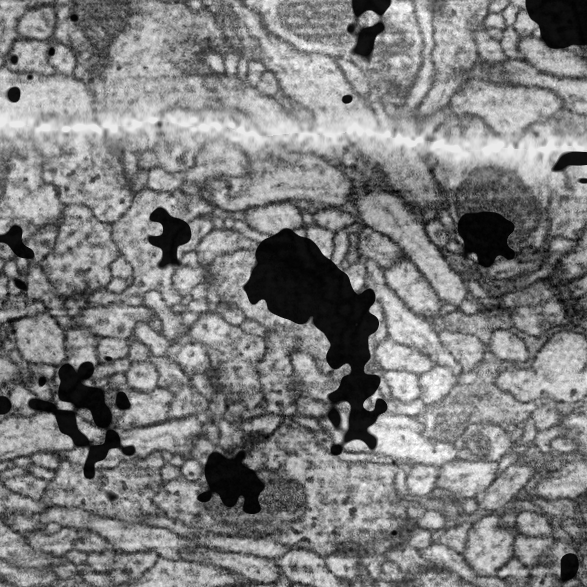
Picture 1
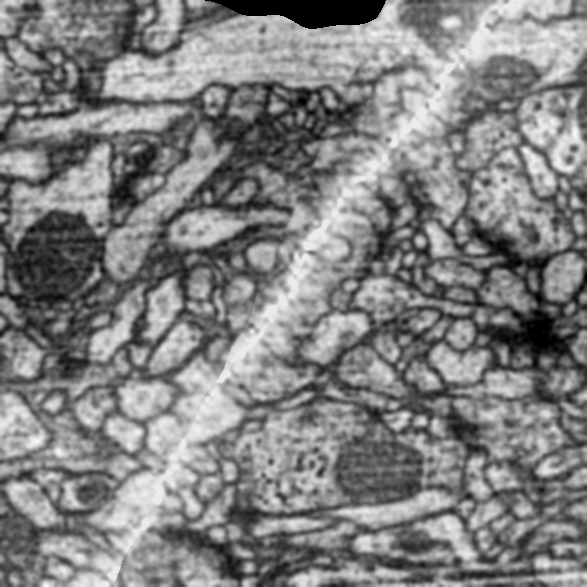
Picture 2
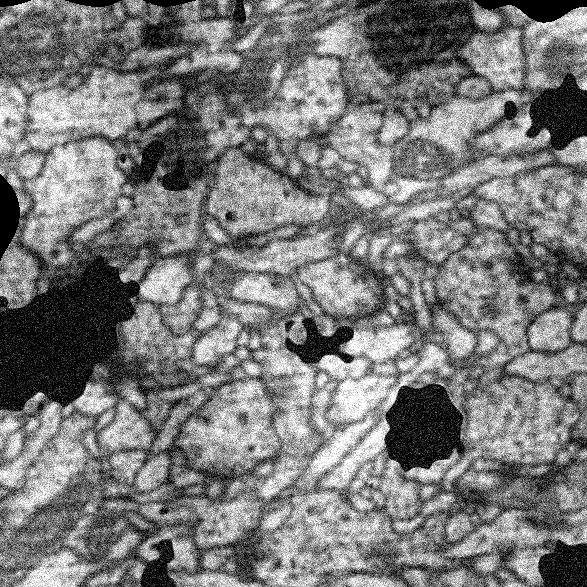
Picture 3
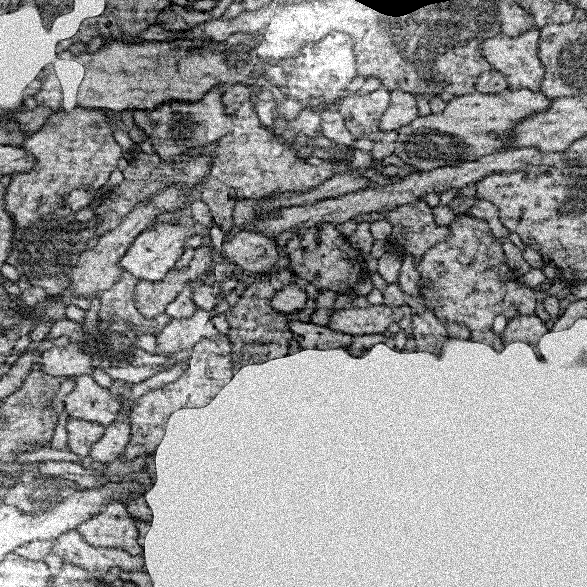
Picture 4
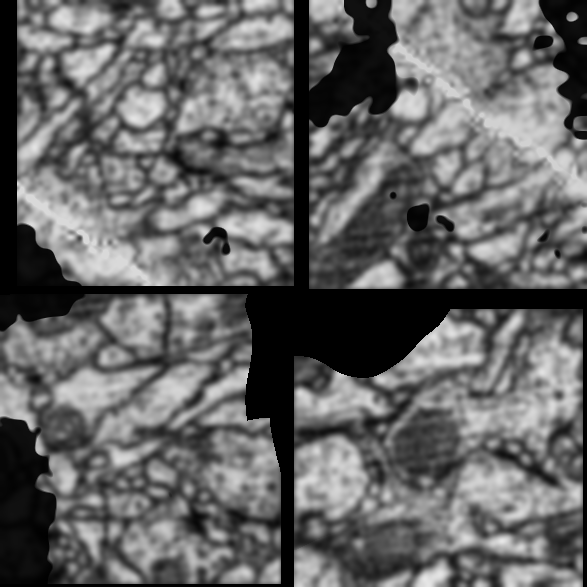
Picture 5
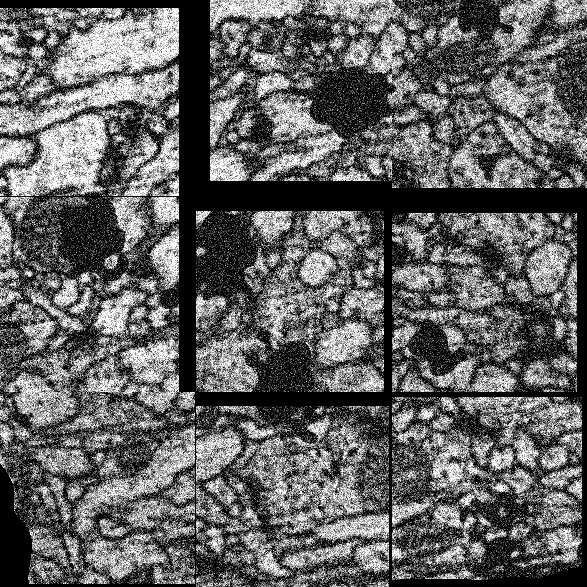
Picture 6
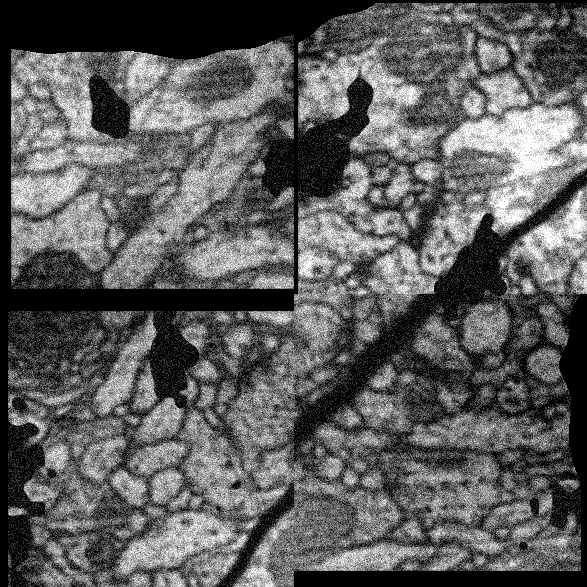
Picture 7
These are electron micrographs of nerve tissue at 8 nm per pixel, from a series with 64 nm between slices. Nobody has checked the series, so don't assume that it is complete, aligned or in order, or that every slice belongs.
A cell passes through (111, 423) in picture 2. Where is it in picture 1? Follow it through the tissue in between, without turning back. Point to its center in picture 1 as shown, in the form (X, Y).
(438, 384)

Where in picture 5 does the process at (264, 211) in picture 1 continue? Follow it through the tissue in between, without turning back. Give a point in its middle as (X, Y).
(513, 578)

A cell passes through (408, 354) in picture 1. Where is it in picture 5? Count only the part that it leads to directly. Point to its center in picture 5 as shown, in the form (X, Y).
(448, 129)

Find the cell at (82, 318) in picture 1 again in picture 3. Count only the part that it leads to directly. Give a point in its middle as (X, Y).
(381, 344)

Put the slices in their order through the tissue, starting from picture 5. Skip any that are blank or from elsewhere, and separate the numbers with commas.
5, 3, 4, 6, 2, 7, 1

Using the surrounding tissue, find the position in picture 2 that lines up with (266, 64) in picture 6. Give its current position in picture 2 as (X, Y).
(246, 129)

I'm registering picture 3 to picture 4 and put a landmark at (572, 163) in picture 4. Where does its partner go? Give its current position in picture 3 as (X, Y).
(571, 155)

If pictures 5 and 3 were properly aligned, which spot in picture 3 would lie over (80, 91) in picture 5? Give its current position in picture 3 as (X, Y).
(364, 416)

